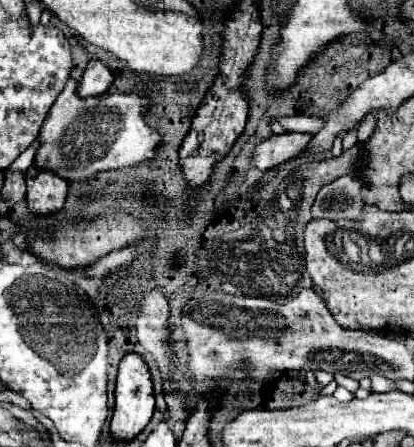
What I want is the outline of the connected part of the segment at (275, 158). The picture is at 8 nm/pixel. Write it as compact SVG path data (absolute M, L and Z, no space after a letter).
M308 133L272 135L270 139L256 145L256 149L252 153L252 165L256 167L256 163L258 163L256 169L260 169L260 171L268 171L272 167L278 167L284 161L302 153L310 139L312 139L312 135L308 135Z

